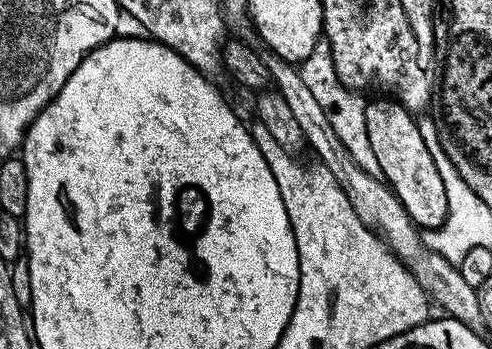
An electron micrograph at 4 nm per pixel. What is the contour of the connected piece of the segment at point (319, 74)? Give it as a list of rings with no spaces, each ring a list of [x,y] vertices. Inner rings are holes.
[[[320,38],[311,50],[309,57],[305,58],[298,65],[303,84],[314,94],[314,99],[318,101],[319,108],[323,109],[323,114],[327,122],[331,124],[335,136],[342,141],[347,152],[351,153],[351,158],[368,175],[381,178],[382,169],[379,168],[379,160],[375,157],[375,152],[371,149],[371,142],[366,132],[366,97],[358,91],[353,91],[342,84],[338,74],[334,70],[334,58],[331,56],[330,44],[325,38]]]

